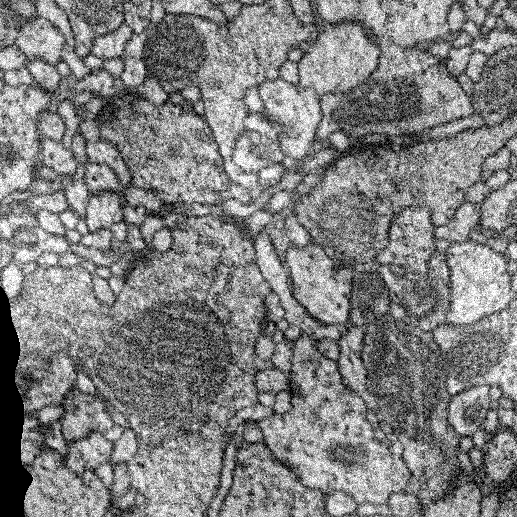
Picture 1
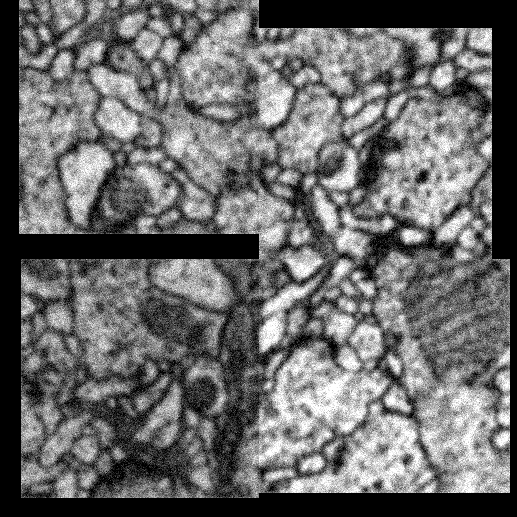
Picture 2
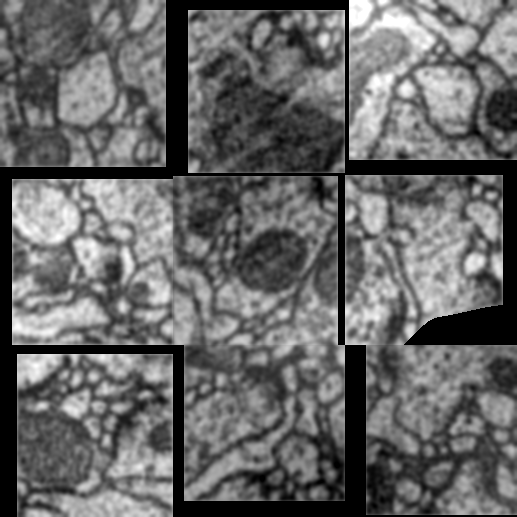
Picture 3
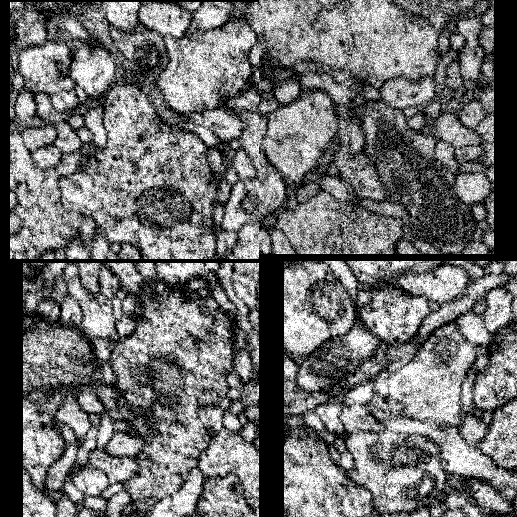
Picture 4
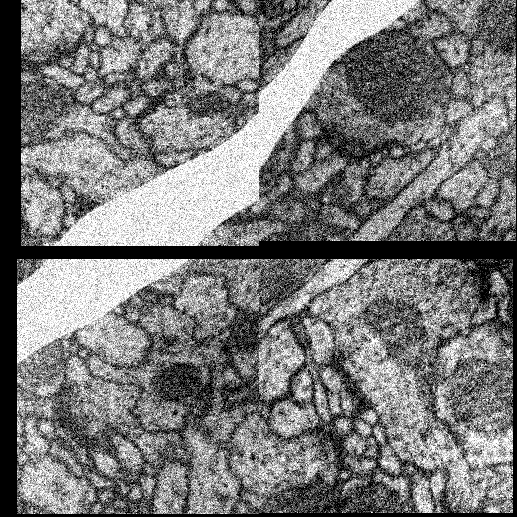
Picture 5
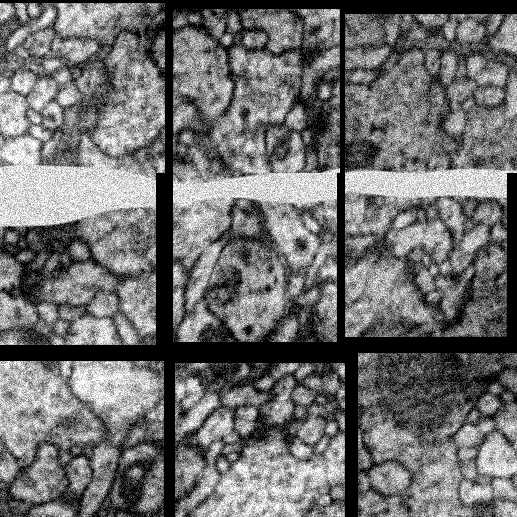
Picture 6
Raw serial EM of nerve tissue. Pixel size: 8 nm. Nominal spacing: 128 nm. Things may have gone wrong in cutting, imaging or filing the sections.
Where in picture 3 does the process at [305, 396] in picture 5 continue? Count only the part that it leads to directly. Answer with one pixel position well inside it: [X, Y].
[98, 137]

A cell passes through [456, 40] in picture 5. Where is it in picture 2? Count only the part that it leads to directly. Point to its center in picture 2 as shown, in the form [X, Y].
[485, 40]

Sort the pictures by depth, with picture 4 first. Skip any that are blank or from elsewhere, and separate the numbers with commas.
4, 6, 2, 1, 3, 5

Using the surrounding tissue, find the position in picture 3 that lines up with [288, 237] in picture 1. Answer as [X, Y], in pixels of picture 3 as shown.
[108, 30]

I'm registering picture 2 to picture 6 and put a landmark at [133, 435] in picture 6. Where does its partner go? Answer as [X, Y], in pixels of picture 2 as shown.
[214, 345]

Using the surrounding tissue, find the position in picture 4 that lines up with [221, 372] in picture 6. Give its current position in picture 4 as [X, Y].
[342, 363]

